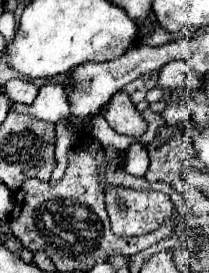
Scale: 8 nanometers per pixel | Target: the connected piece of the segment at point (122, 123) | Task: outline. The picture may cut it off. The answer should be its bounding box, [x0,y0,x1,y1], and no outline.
[104,92,148,138]

